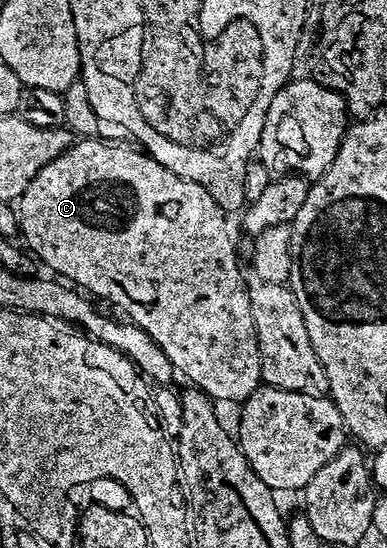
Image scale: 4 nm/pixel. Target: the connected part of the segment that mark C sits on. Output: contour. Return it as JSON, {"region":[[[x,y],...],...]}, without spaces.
{"region":[[[82,138],[71,143],[55,160],[48,162],[48,166],[39,170],[32,182],[28,182],[28,190],[24,190],[24,194],[16,201],[18,232],[26,239],[25,247],[45,267],[47,264],[52,271],[59,272],[54,274],[59,277],[67,276],[62,278],[71,285],[85,290],[99,301],[107,300],[108,303],[115,304],[120,311],[127,312],[130,315],[127,316],[129,323],[144,329],[152,338],[152,342],[156,342],[156,346],[160,346],[160,350],[168,354],[174,369],[181,375],[183,372],[190,379],[187,381],[201,392],[205,392],[211,400],[244,402],[262,384],[262,355],[258,349],[258,335],[252,318],[251,289],[246,288],[246,280],[238,269],[238,252],[234,249],[234,236],[230,233],[229,222],[226,221],[229,220],[227,212],[216,202],[216,198],[212,198],[212,194],[208,194],[208,190],[204,190],[204,186],[172,174],[172,170],[160,166],[160,162],[146,155],[145,151],[137,147],[121,148],[118,144],[105,144],[104,141],[102,138]]]}

